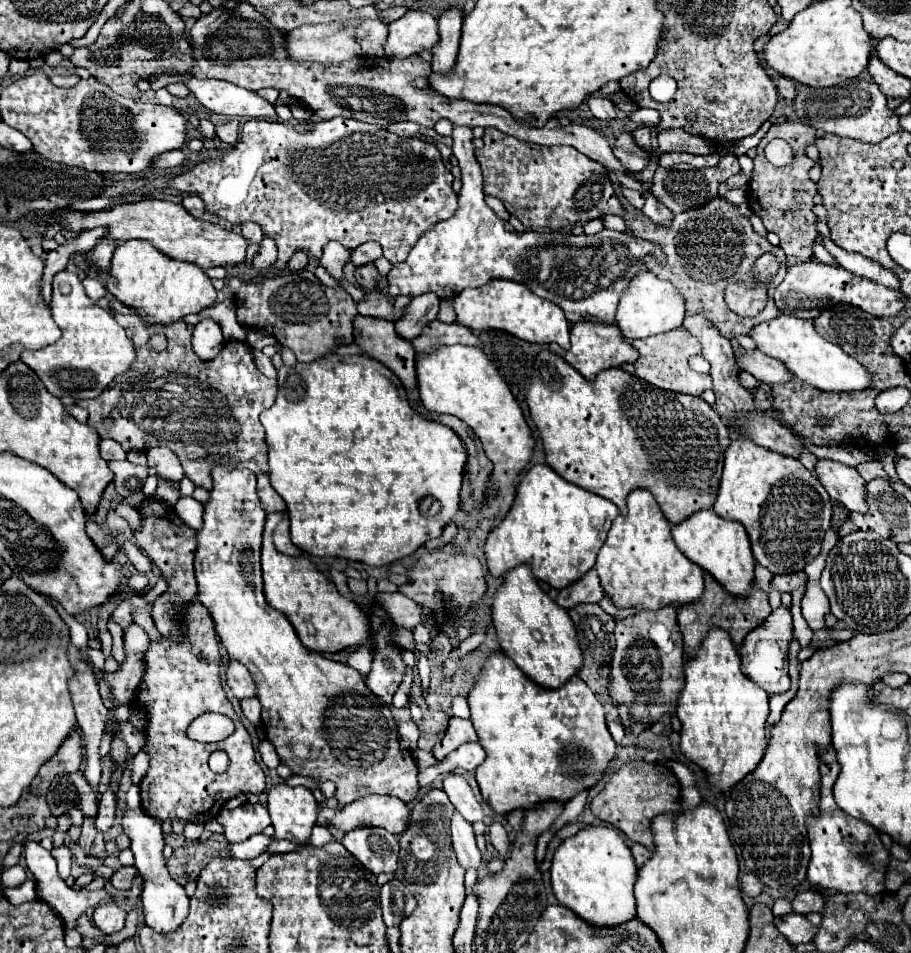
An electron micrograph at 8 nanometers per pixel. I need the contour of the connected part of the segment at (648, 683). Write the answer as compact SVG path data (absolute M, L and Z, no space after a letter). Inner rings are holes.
M668 605L656 611L638 611L634 617L626 617L616 621L614 629L616 637L616 651L612 657L612 671L610 671L610 697L614 705L626 703L630 713L640 723L654 723L664 713L674 713L678 691L682 687L682 663L684 663L684 641L676 623L676 607ZM652 623L664 623L674 639L674 649L670 653L662 653L654 641L648 637Z

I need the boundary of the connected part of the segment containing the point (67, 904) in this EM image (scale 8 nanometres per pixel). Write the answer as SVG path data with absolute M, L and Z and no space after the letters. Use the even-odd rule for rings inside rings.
M34 841L26 843L26 845L24 845L24 857L26 857L26 865L28 865L30 873L34 875L36 883L38 883L40 897L42 897L42 899L44 899L44 901L46 901L46 903L48 903L48 905L62 917L66 929L74 929L76 917L82 915L88 907L96 907L96 905L100 905L102 901L114 899L114 895L112 895L108 889L98 889L98 891L86 891L86 889L74 891L74 889L70 889L70 887L64 883L64 879L60 879L54 857L52 857L50 851L46 851L40 843L34 843Z

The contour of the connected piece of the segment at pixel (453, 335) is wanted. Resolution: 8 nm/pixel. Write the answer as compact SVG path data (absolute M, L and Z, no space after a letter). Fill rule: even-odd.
M432 321L426 325L420 337L412 341L416 351L432 351L436 345L454 345L454 343L468 343L468 345L482 345L472 331L460 323L442 323L442 321Z

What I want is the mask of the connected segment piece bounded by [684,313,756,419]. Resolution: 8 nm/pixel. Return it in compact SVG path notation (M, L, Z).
M696 313L696 315L688 315L684 319L684 327L698 337L698 341L702 343L702 357L708 359L708 363L712 365L710 369L710 375L712 375L712 381L714 381L714 393L716 393L716 411L720 417L724 419L732 419L736 413L740 411L756 411L754 403L752 403L752 393L748 389L744 389L740 383L738 383L738 365L736 365L736 359L734 359L734 353L732 353L732 347L730 347L730 341L726 337L722 337L718 333L718 329L714 329L712 321L702 317L702 313Z

